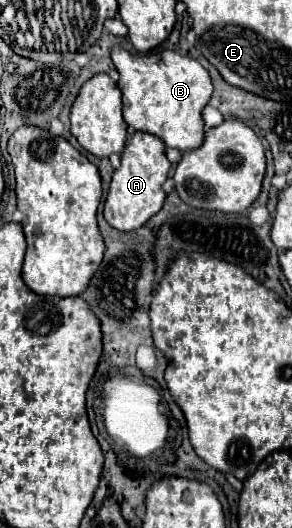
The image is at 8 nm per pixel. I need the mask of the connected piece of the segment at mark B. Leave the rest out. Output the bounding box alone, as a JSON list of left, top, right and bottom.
[111,46,213,152]

